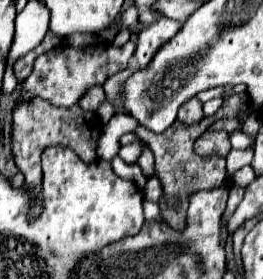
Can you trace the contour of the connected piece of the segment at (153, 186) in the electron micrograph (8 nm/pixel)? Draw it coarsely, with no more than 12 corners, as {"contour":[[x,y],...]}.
{"contour":[[156,177],[144,185],[144,199],[160,201],[162,187]]}

